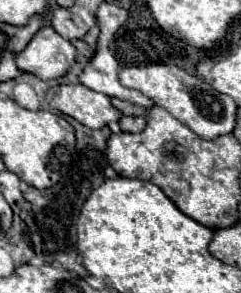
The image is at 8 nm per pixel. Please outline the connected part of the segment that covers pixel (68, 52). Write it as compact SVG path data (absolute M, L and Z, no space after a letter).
M42 27L22 53L16 55L20 71L40 79L56 79L68 73L76 61L76 47L60 37L52 27Z

